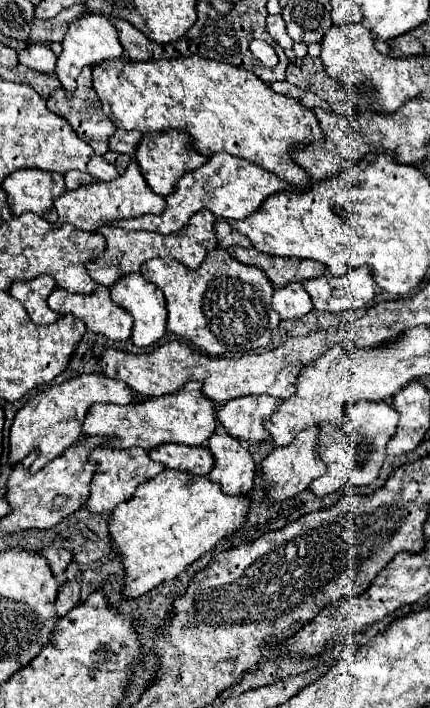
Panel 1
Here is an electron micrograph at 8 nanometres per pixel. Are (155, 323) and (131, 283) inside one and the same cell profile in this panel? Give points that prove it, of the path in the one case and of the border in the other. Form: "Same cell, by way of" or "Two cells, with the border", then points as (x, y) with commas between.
Same cell, by way of (159, 317)

